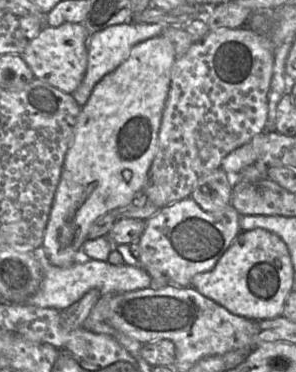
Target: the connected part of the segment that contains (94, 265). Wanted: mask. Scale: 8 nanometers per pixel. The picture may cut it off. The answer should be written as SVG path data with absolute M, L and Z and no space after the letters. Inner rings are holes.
M107 235L97 239L86 240L81 249L81 258L90 259L78 260L65 268L51 264L43 247L35 249L32 254L41 264L43 281L38 291L23 303L61 311L79 301L89 290L94 288L98 289L101 295L149 288L152 282L151 276L141 266L112 265L107 261L113 249L115 249L115 246Z

